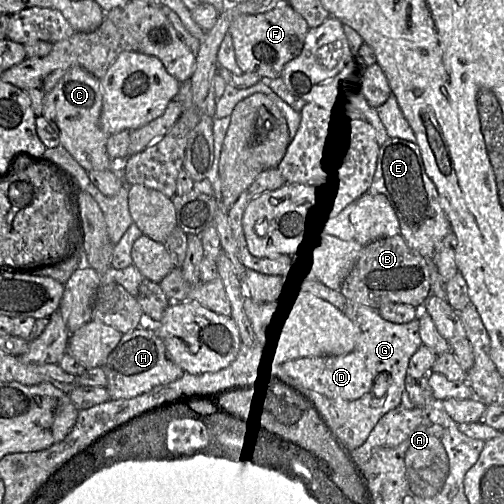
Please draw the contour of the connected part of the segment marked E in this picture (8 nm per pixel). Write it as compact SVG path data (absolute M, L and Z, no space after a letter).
M389 137L380 146L376 170L368 193L387 197L398 218L400 235L408 246L426 260L433 260L443 239L451 232L451 227L440 204L437 188L425 171L416 143Z

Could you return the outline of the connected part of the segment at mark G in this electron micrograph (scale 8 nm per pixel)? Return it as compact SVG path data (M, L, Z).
M348 299L343 313L358 327L358 338L352 352L357 352L372 372L373 384L356 400L328 398L313 391L303 393L312 402L334 437L345 450L351 452L367 440L377 422L387 412L401 404L409 361L422 345L419 319L425 313L425 307L416 307L417 318L403 324L389 322L379 315L378 310Z

